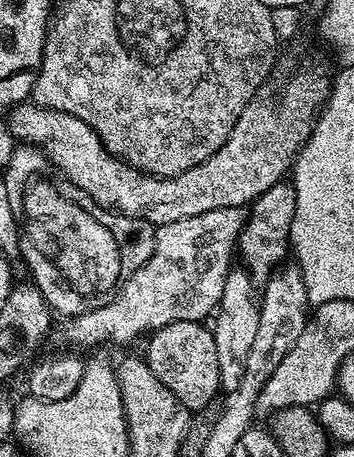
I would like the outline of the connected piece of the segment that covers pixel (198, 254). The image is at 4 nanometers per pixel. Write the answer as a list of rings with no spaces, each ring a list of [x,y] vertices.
[[[225,207],[212,209],[208,213],[200,213],[197,217],[184,217],[184,221],[172,221],[168,225],[157,228],[154,232],[154,248],[152,257],[128,281],[122,290],[108,301],[108,305],[100,305],[100,309],[92,309],[88,313],[80,313],[67,318],[66,339],[74,347],[98,347],[101,343],[130,343],[142,334],[153,333],[164,325],[172,325],[176,321],[192,321],[193,323],[213,316],[218,309],[218,302],[224,293],[226,275],[232,270],[230,258],[235,258],[238,245],[238,234],[246,224],[248,211],[246,207]]]

